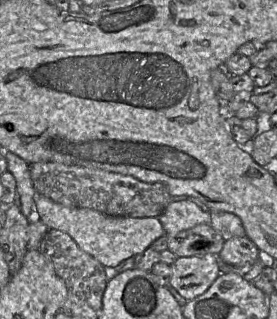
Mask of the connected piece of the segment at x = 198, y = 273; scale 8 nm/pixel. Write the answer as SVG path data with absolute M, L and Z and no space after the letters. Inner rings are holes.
M214 254L178 257L171 265L170 284L190 301L205 293L218 276L218 256Z

